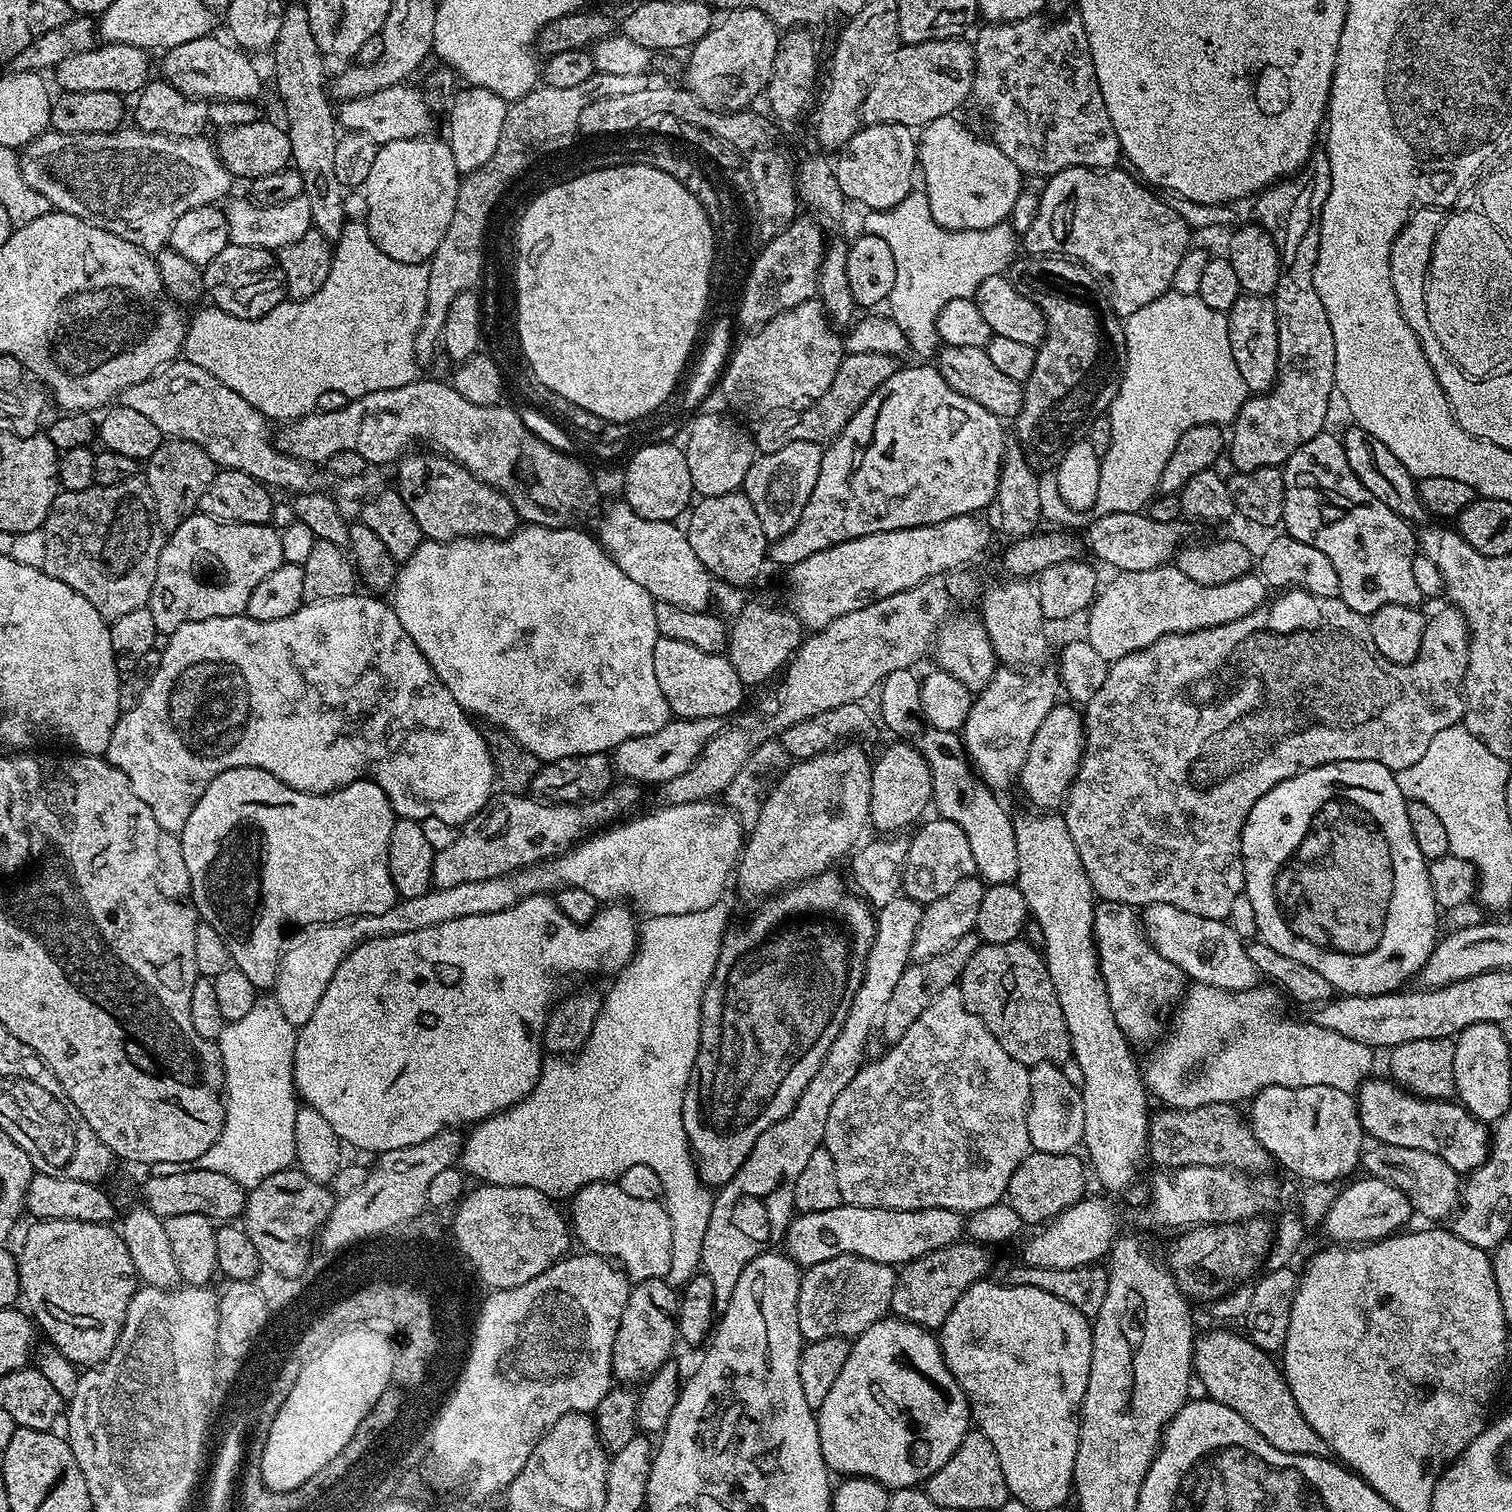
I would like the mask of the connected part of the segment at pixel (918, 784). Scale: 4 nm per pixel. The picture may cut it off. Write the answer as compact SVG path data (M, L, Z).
M912 742L894 743L881 754L880 761L877 759L872 765L868 819L880 834L900 834L911 829L933 803L931 770L926 758Z

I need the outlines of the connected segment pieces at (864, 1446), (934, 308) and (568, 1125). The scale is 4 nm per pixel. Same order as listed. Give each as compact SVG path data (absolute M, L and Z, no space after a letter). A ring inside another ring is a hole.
M885 1318L855 1337L851 1346L846 1366L842 1366L824 1407L816 1412L822 1458L828 1471L841 1472L839 1475L844 1478L865 1476L889 1490L917 1487L950 1462L954 1450L958 1450L962 1438L968 1435L968 1399L946 1366L939 1339L919 1324Z
M920 190L912 191L896 207L880 212L870 210L864 215L866 216L863 231L867 235L885 239L885 243L888 243L890 250L893 251L895 278L893 289L886 301L887 307L890 306L888 310L891 318L902 330L909 349L914 350L919 355L917 356L919 359L933 359L939 353L942 342L936 332L936 320L942 307L948 302L971 299L982 282L1005 273L1018 252L1017 233L1014 232L1009 221L987 227L986 230L951 231L944 228L934 222L928 196Z
M727 899L714 902L714 906L706 906L706 910L694 910L692 914L670 914L669 916L649 915L648 920L638 928L638 939L636 941L636 953L626 967L621 968L616 980L609 990L608 996L603 997L602 1007L598 1018L594 1022L594 1030L590 1038L580 1047L579 1052L571 1058L564 1054L556 1054L545 1059L540 1065L540 1077L534 1086L534 1090L525 1100L520 1100L512 1108L505 1112L498 1112L494 1116L488 1116L467 1133L464 1141L464 1149L460 1151L458 1161L459 1167L469 1177L477 1176L477 1181L489 1184L513 1184L514 1186L526 1186L546 1194L549 1198L564 1196L571 1198L582 1186L593 1184L599 1180L615 1181L624 1171L642 1163L650 1166L651 1170L657 1172L658 1181L661 1183L662 1203L668 1210L670 1218L670 1270L663 1279L673 1290L683 1288L685 1282L692 1276L697 1275L702 1258L702 1238L706 1238L706 1226L710 1222L710 1210L712 1209L713 1193L709 1191L699 1174L696 1173L696 1161L692 1146L688 1142L688 1135L684 1129L686 1113L684 1113L684 1095L688 1092L688 1079L694 1076L698 1050L700 1049L700 1011L702 1010L702 998L710 978L714 974L714 966L718 962L720 947L724 941L724 933L729 927L728 915L732 908L727 904Z

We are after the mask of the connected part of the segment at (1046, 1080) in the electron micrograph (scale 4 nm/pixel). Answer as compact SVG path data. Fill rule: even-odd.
M1054 1064L1031 1065L1028 1078L1030 1096L1026 1126L1029 1145L1046 1154L1072 1152L1075 1144L1077 1147L1084 1139L1084 1111L1079 1087L1068 1081L1063 1067Z

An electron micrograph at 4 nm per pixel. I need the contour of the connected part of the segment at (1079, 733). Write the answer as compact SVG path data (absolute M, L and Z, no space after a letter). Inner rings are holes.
M1068 702L1057 703L1056 707L1042 718L1034 742L1026 754L1026 762L1020 767L1018 788L1036 810L1056 810L1068 799L1068 790L1080 769L1084 757L1084 718L1079 707Z

